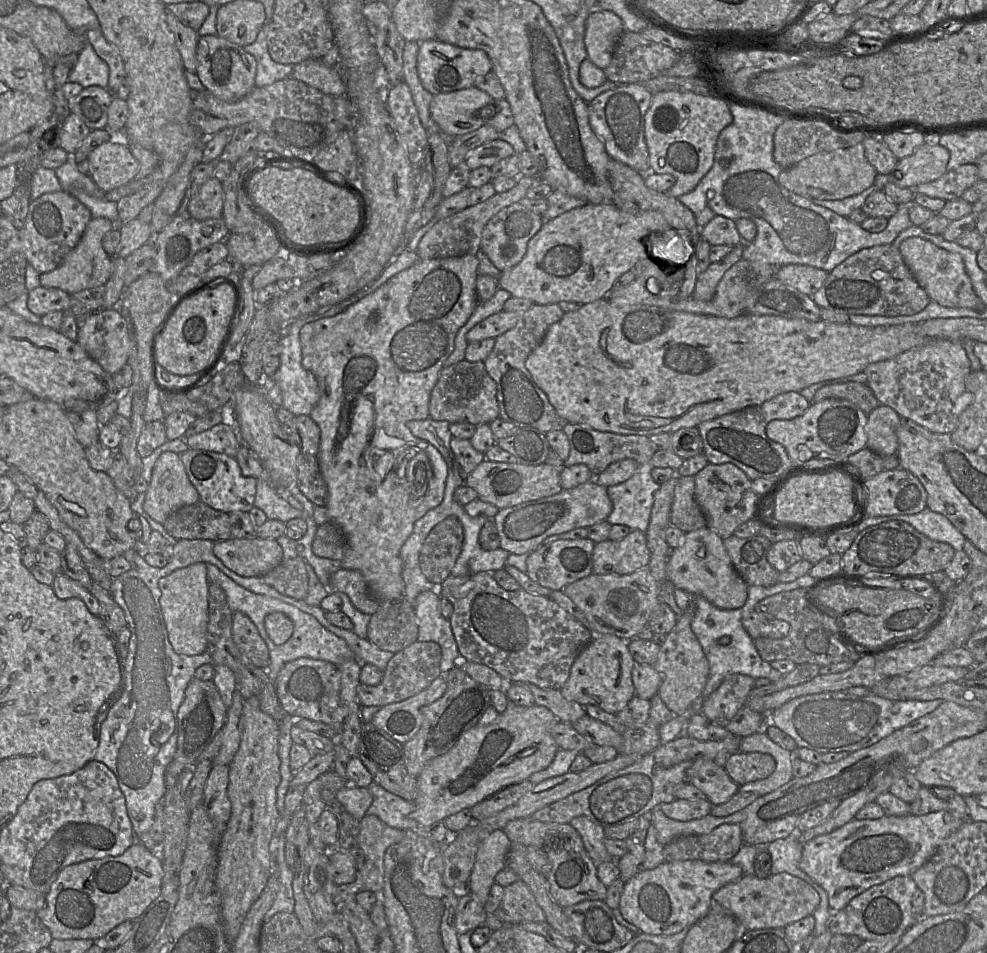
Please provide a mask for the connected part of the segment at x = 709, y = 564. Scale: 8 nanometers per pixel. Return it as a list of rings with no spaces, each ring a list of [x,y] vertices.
[[[707,526],[685,533],[683,541],[671,551],[667,578],[675,588],[702,596],[720,609],[741,608],[748,597],[748,585],[735,570],[723,539]]]

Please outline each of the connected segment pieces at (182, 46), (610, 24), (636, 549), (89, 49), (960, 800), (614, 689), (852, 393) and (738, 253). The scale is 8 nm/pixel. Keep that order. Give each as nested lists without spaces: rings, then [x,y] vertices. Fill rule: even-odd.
[[[167,11],[167,25],[174,34],[176,46],[180,52],[185,69],[197,71],[198,31],[184,25],[172,12]]]
[[[596,8],[585,22],[584,42],[587,56],[604,70],[611,62],[619,37],[624,33],[623,21],[614,12]]]
[[[631,530],[620,540],[595,543],[592,554],[594,574],[626,575],[648,568],[650,554],[646,536],[640,530]]]
[[[87,43],[79,53],[68,81],[78,83],[83,88],[100,86],[107,89],[109,82],[108,64],[97,55],[91,44]]]
[[[922,785],[916,798],[909,805],[910,814],[916,816],[945,810],[951,812],[955,817],[967,819],[964,797],[952,788]]]
[[[593,635],[592,641],[574,660],[570,675],[560,689],[564,698],[582,706],[593,705],[607,713],[617,714],[635,696],[632,670],[635,666],[625,640],[615,635]]]
[[[859,382],[824,386],[815,393],[811,403],[817,403],[827,398],[846,399],[857,405],[867,415],[880,405],[868,385]]]
[[[745,242],[736,245],[721,260],[710,263],[708,268],[699,273],[693,298],[699,301],[710,301],[715,294],[717,285],[724,273],[736,262],[742,259],[742,253]]]

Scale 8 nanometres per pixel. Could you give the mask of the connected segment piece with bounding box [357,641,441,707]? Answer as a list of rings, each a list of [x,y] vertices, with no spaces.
[[[415,641],[406,648],[396,652],[388,661],[379,684],[370,686],[359,683],[357,699],[361,706],[382,707],[403,701],[427,688],[440,676],[441,648],[433,641]]]

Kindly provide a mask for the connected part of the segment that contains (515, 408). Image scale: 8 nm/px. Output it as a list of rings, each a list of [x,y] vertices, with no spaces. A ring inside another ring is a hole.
[[[534,304],[517,324],[495,338],[491,353],[484,360],[485,369],[497,385],[499,416],[517,427],[533,427],[542,433],[562,429],[562,419],[548,400],[547,395],[536,385],[525,366],[530,353],[543,341],[548,328],[560,321],[564,311],[558,304]]]

